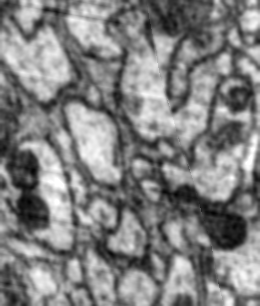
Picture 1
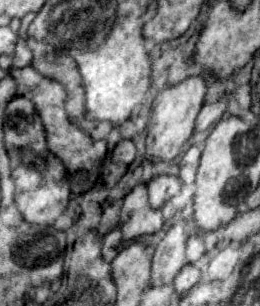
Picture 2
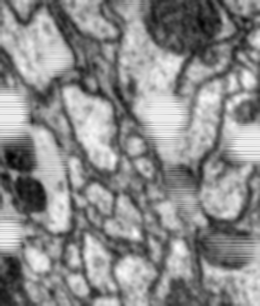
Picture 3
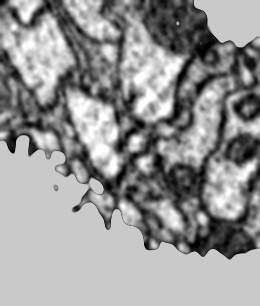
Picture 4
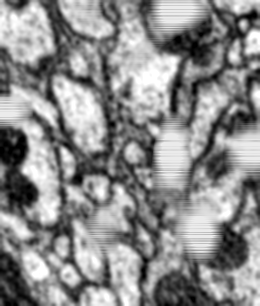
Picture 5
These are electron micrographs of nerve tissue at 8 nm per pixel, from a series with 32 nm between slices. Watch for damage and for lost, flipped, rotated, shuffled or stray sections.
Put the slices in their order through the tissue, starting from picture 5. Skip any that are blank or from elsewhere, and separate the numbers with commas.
5, 2, 1, 3, 4

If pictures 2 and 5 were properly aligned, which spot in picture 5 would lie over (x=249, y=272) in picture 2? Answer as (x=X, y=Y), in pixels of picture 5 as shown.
(x=10, y=272)

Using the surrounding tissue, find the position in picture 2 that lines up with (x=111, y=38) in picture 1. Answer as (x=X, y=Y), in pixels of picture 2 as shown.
(x=154, y=19)

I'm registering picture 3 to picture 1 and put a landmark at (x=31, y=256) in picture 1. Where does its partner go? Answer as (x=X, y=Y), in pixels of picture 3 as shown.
(x=25, y=237)

